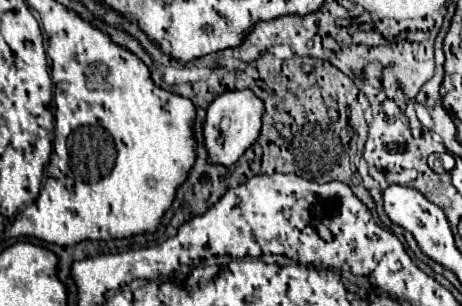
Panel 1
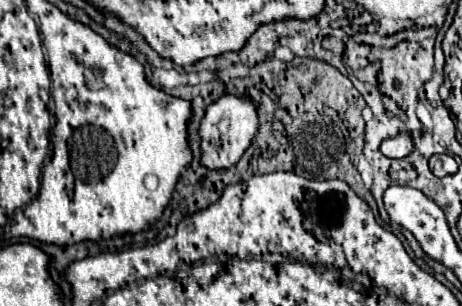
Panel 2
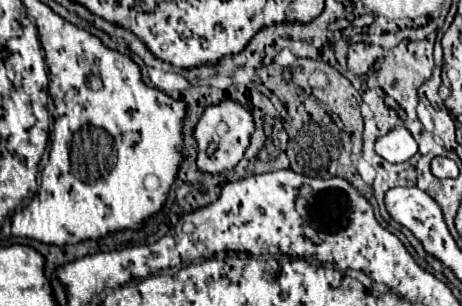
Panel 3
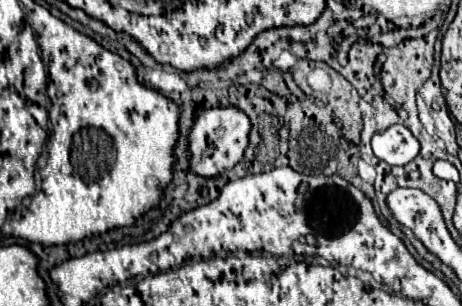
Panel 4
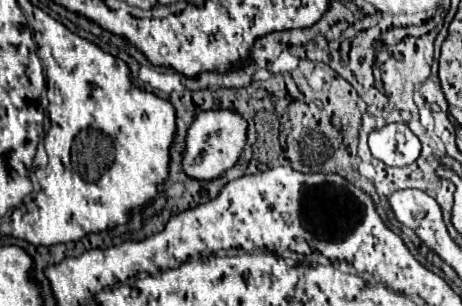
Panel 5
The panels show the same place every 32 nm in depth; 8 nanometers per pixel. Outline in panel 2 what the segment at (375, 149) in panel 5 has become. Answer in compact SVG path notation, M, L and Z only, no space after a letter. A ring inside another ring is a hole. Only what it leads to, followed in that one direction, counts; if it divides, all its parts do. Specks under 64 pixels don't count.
M398 134L396 138L388 138L388 140L384 140L382 142L382 146L380 146L380 150L386 154L386 156L390 156L390 158L402 158L402 156L408 156L410 152L412 152L412 140L410 140L410 136L408 134Z

